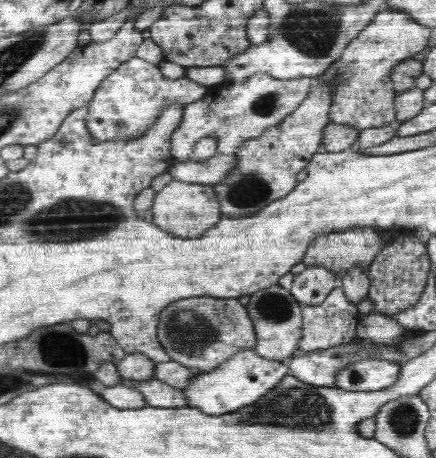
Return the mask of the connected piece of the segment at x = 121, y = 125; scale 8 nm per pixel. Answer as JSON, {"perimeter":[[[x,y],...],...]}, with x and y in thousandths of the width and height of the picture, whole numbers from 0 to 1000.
{"perimeter":[[[305,124],[245,166],[218,197],[200,231],[204,245],[195,253],[195,273],[218,308],[317,301],[360,266],[378,231],[399,225],[429,231],[433,225],[459,221],[472,201],[472,188],[424,166],[406,175],[378,172],[369,166],[362,142]]]}

